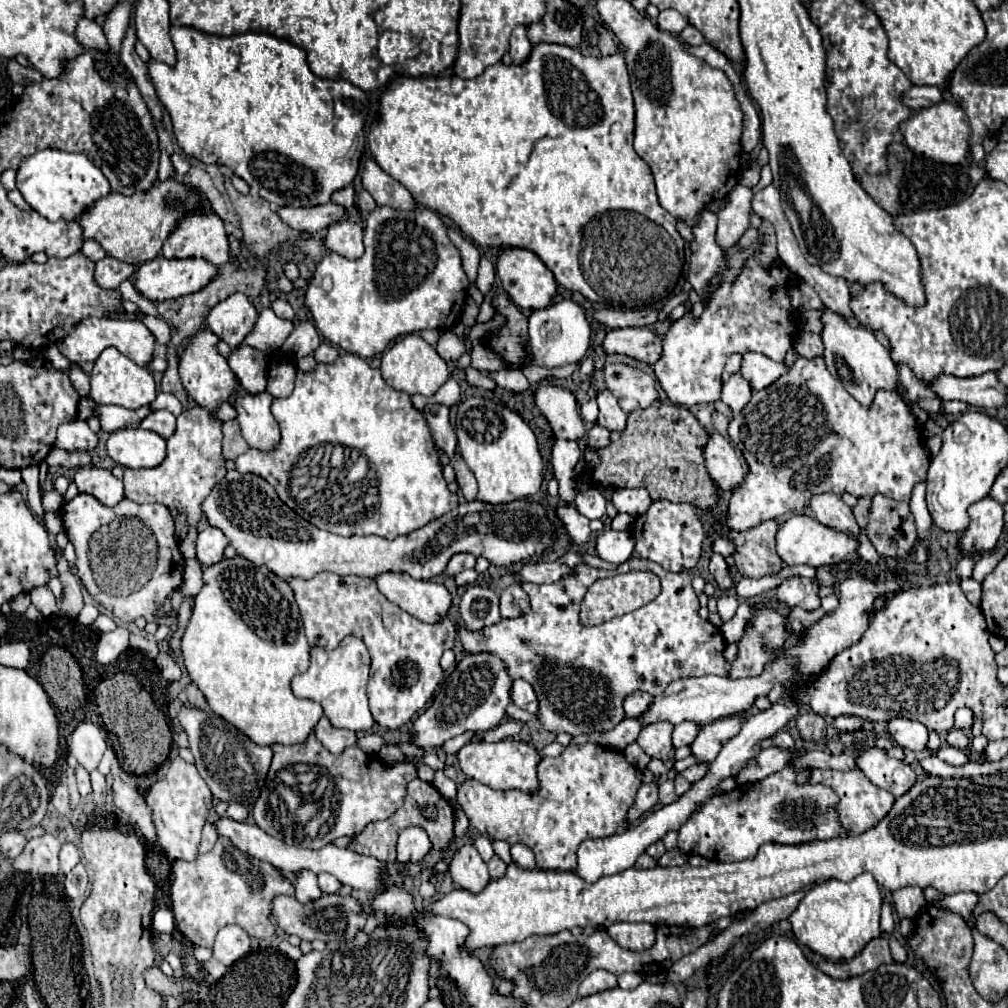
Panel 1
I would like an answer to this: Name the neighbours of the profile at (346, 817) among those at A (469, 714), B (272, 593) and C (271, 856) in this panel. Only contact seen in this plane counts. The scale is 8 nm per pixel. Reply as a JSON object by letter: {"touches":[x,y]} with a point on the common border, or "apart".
{"A":"apart","B":{"touches":[293,744]},"C":{"touches":[285,841]}}

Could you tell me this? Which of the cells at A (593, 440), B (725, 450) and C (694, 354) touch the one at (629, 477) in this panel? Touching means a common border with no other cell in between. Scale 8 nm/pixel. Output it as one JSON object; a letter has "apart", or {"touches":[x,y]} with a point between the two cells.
{"A":{"touches":[608,444]},"B":{"touches":[705,463]},"C":{"touches":[679,404]}}

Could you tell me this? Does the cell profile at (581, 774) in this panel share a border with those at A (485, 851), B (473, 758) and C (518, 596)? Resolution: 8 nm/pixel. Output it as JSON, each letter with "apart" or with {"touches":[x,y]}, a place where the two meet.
{"A":{"touches":[486,835]},"B":{"touches":[510,789]},"C":"apart"}

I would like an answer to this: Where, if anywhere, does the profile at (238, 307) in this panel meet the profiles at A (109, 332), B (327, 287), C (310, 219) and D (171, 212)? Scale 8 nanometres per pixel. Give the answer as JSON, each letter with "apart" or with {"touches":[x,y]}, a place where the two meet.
{"A":"apart","B":"apart","C":"apart","D":"apart"}

